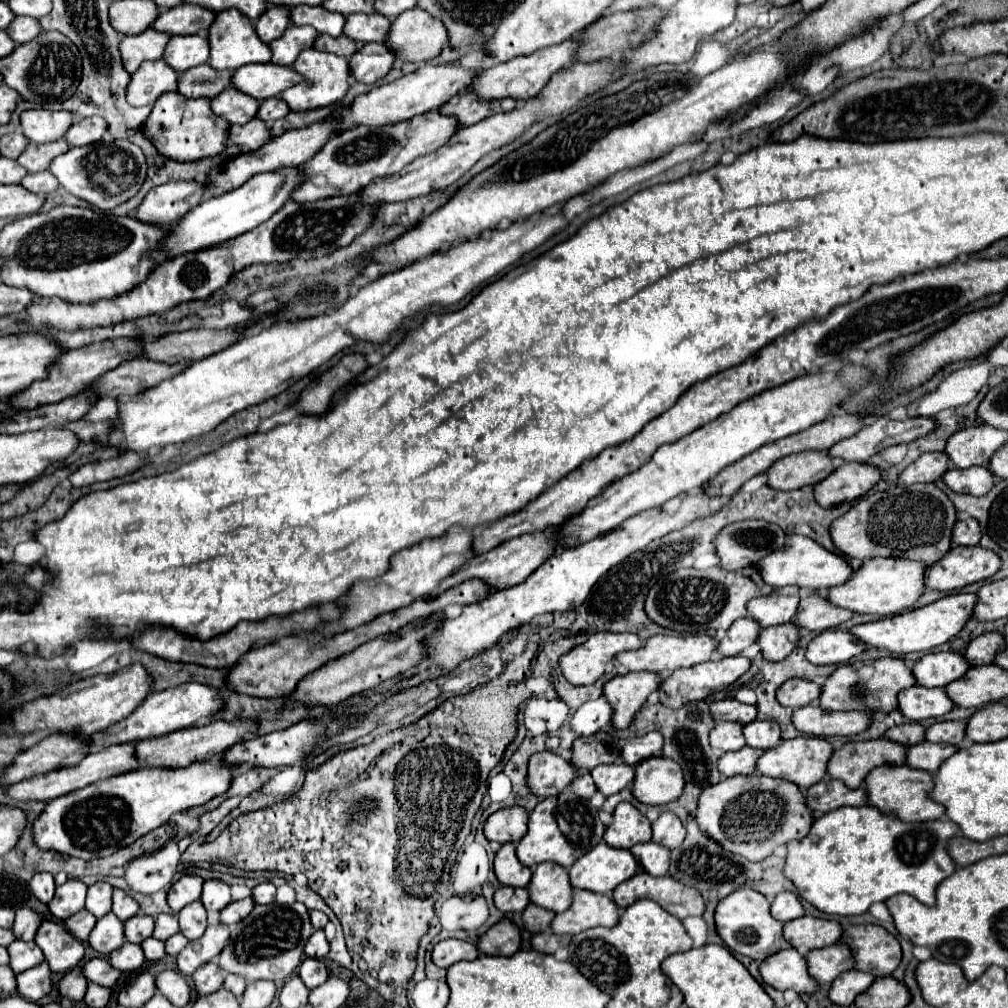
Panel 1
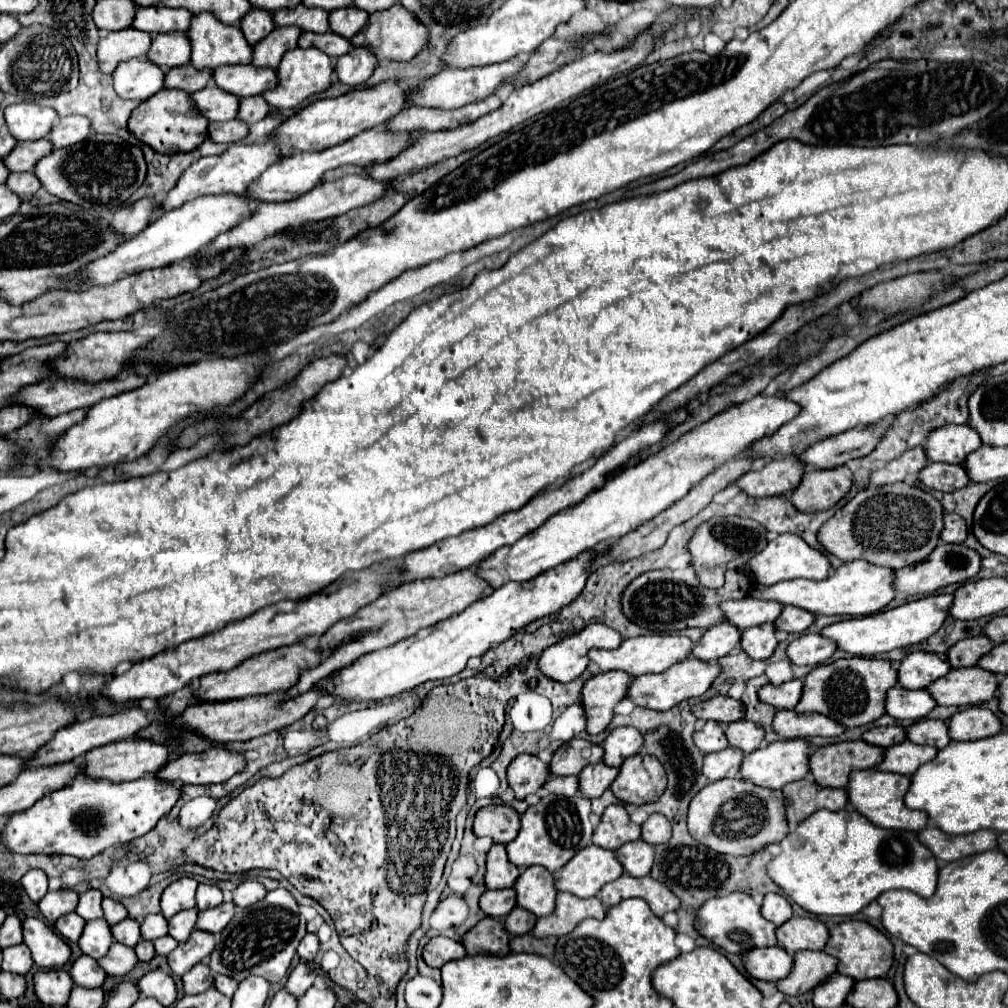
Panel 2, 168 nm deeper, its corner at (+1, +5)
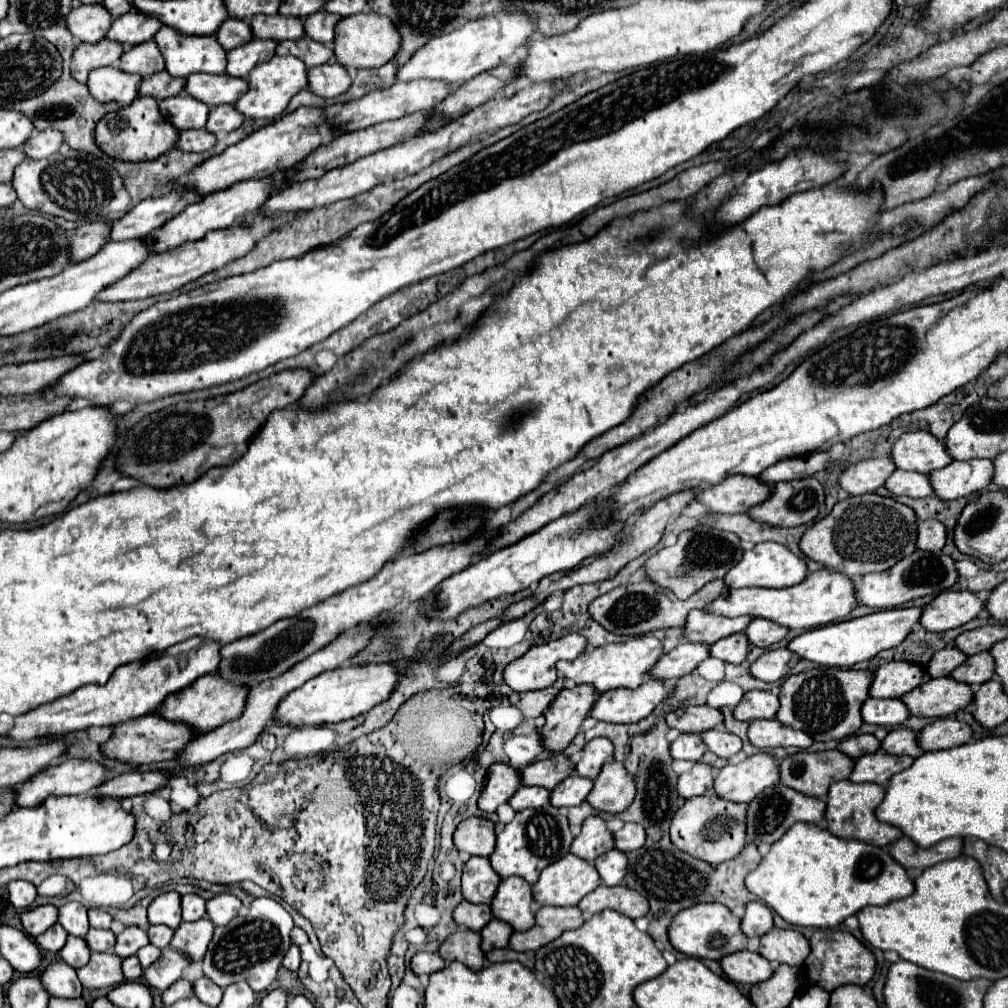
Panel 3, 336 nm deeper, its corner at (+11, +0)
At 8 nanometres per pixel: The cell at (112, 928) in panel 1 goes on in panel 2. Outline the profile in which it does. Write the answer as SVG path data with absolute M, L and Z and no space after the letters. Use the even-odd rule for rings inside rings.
M105 918L91 920L85 924L85 930L79 938L79 946L87 956L93 956L95 960L99 960L109 952L111 944L113 944L111 926L107 924Z

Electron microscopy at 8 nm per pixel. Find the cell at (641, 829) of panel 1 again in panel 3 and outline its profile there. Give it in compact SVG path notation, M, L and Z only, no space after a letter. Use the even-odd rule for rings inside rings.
M591 815L583 821L581 835L573 839L571 853L585 859L585 861L595 861L595 857L611 851L615 847L613 835L607 831L605 821L597 815Z

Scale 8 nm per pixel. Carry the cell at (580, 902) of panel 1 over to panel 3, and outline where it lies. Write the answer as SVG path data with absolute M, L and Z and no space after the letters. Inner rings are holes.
M539 907L535 911L535 925L523 933L513 933L507 947L513 951L537 951L557 939L563 931L577 929L581 925L583 915L577 907Z

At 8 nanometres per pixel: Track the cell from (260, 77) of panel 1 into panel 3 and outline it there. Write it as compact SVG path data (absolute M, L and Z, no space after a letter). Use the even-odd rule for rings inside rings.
M195 73L187 77L185 93L205 105L233 105L243 93L249 89L245 79L231 77L231 75L209 75L209 73Z

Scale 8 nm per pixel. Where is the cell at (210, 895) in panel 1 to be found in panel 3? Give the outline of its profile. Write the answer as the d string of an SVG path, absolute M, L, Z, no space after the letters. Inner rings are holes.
M199 895L181 897L181 917L183 921L197 921L205 915L205 899Z

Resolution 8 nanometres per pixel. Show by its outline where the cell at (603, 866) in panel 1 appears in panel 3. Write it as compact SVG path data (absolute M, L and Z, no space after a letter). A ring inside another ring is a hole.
M567 855L561 861L555 861L553 865L549 865L547 869L541 871L539 881L533 885L533 899L537 905L553 905L553 907L569 907L569 905L577 905L587 893L591 893L597 885L601 883L597 869L583 861L581 857L575 855Z

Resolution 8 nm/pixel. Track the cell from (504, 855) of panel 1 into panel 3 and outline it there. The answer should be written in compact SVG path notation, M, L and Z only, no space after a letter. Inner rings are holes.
M469 857L463 867L461 893L469 903L489 903L501 883L501 877L493 871L489 859Z

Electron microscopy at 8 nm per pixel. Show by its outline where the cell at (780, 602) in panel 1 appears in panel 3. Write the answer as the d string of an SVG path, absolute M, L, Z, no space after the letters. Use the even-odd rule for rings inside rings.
M693 609L685 621L683 627L683 637L691 643L703 641L705 645L713 645L715 641L739 633L749 625L751 617L737 617L737 619L729 619L729 617L719 617L719 615L709 615L701 609Z

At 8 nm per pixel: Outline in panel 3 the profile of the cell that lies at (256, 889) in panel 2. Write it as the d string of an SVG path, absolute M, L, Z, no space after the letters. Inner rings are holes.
M217 895L207 901L205 917L213 921L213 925L227 925L233 917L237 917L241 909L241 901L235 895Z

